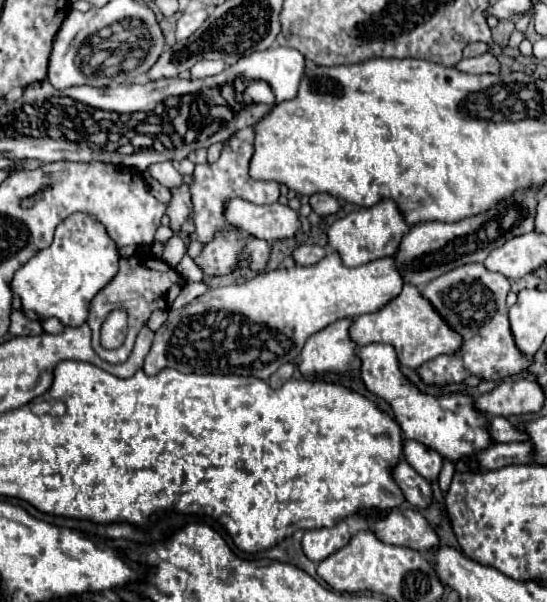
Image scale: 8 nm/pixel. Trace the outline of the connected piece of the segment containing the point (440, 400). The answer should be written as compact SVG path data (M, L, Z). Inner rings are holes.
M370 343L358 347L356 357L360 359L360 379L370 393L382 397L394 411L396 421L400 423L404 437L418 441L434 451L438 451L444 459L458 463L464 461L472 473L480 473L480 465L474 459L478 453L486 451L494 445L490 435L490 417L476 407L476 401L468 393L442 393L430 395L416 389L414 383L402 373L400 359L392 345Z

